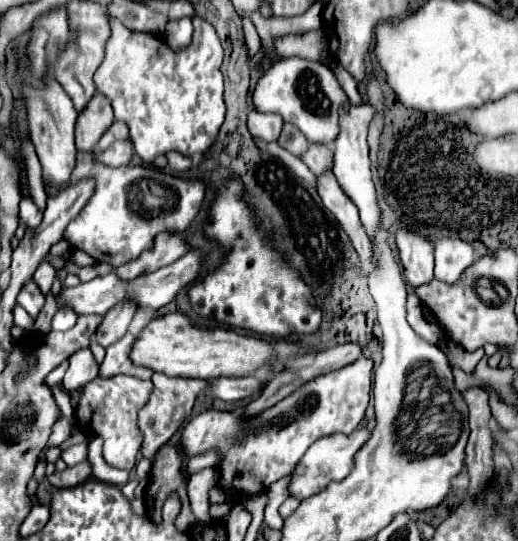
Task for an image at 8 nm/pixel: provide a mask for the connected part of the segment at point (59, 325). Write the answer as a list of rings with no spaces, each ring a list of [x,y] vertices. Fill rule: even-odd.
[[[63,308],[57,310],[57,314],[53,316],[53,322],[51,322],[51,330],[59,330],[59,332],[65,332],[69,328],[75,326],[75,320],[77,316],[73,312],[63,312]]]

